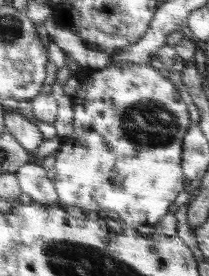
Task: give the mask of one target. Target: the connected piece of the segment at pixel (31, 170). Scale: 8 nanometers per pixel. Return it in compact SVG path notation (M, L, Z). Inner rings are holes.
M38 161L22 164L16 171L18 185L32 202L42 204L56 204L57 193L51 172L47 172Z

